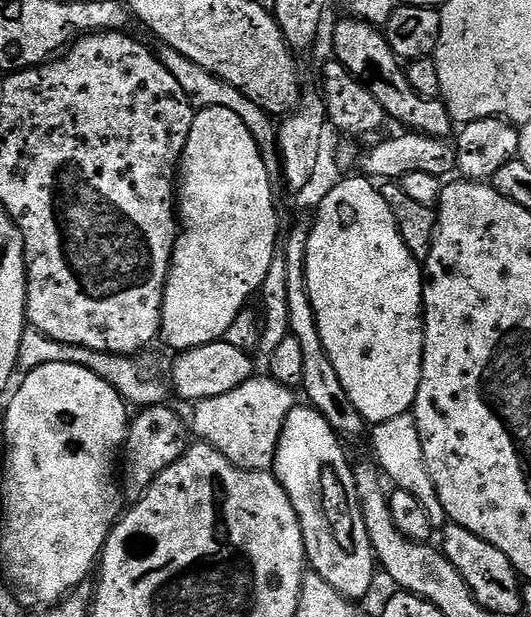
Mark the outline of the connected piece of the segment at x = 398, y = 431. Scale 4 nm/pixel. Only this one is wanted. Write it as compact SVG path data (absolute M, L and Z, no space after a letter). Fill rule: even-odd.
M412 413L391 417L391 421L376 424L372 431L373 445L377 449L378 455L376 458L379 460L384 478L396 490L413 494L427 509L434 528L444 528L447 520L443 509L443 501L439 501L439 493L435 489L435 480L427 469L427 461L423 455L423 441L419 435L416 417Z

